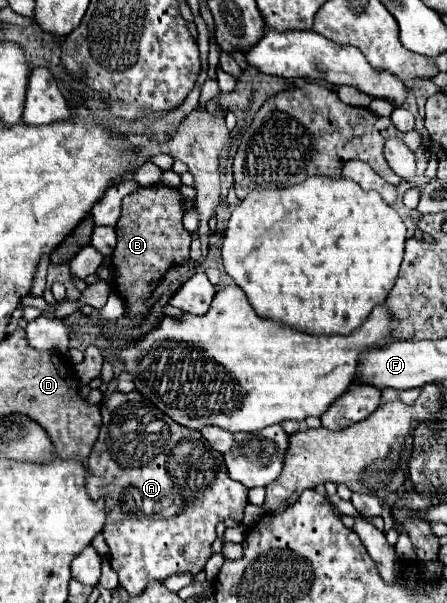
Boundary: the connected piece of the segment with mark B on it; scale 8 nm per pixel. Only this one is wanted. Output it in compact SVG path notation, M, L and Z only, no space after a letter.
M165 185L141 187L123 201L121 219L115 225L117 247L113 251L111 265L115 271L113 287L133 313L145 309L145 301L151 297L153 283L161 281L171 267L189 261L191 235L183 229L183 211L183 199L179 197L179 191Z

